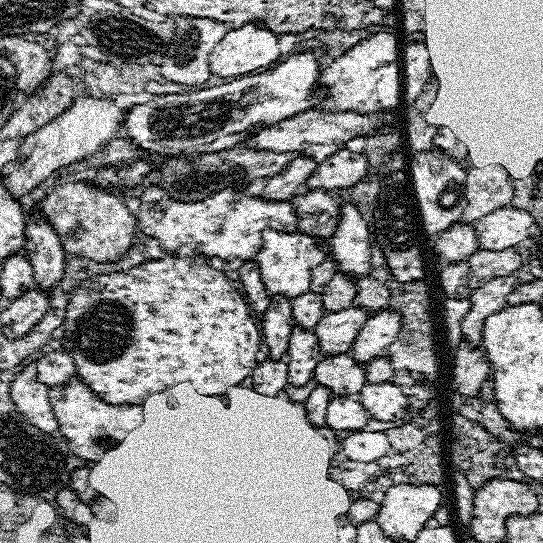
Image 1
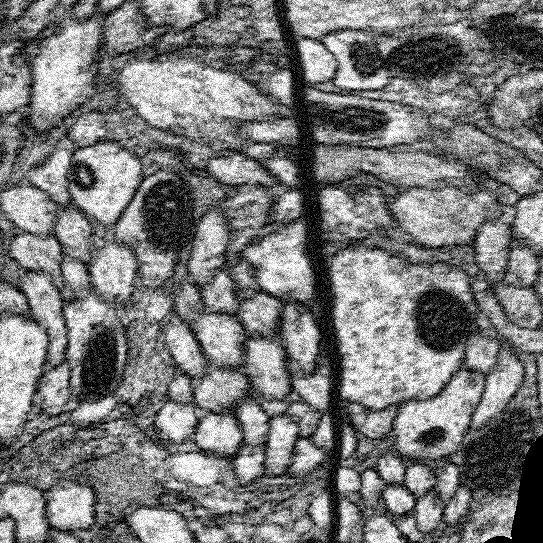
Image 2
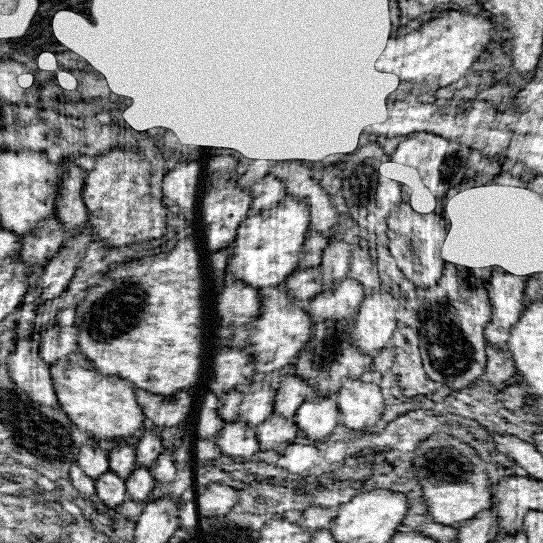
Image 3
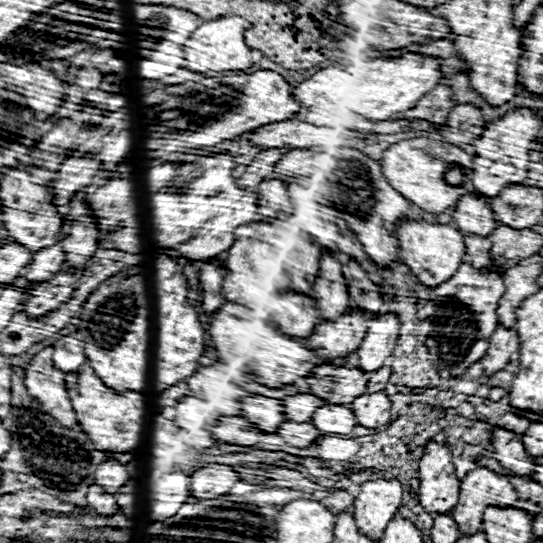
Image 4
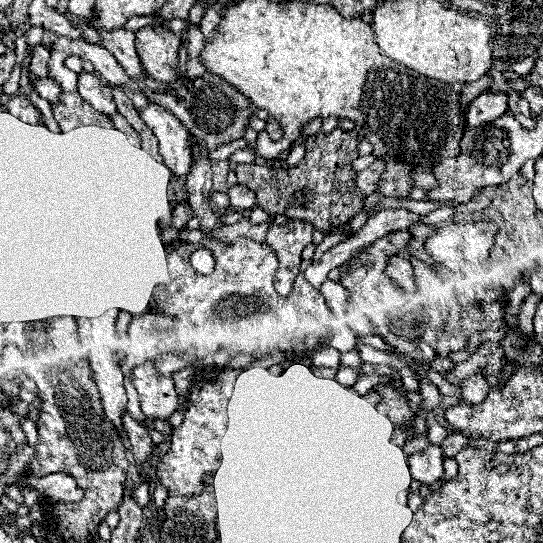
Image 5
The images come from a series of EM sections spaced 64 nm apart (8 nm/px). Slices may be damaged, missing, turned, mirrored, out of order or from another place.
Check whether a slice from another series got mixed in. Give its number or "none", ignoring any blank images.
5

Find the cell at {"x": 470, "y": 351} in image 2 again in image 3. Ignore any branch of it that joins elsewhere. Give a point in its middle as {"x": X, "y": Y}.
{"x": 60, "y": 340}

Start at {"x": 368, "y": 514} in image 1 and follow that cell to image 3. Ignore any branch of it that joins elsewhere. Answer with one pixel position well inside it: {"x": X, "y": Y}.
{"x": 314, "y": 517}

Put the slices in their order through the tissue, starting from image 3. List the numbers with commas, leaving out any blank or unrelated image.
3, 4, 1, 2

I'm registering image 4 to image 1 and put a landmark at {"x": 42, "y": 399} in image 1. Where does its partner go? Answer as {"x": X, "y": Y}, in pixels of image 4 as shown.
{"x": 59, "y": 393}

